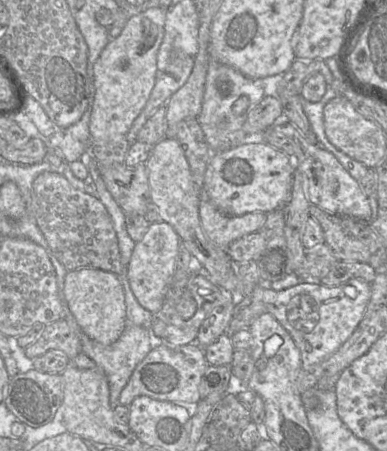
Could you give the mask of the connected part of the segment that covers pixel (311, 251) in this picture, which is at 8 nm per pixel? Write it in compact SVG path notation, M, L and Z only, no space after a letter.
M318 244L305 248L304 260L294 273L301 278L301 282L319 283L319 280L326 276L338 261L327 244Z

